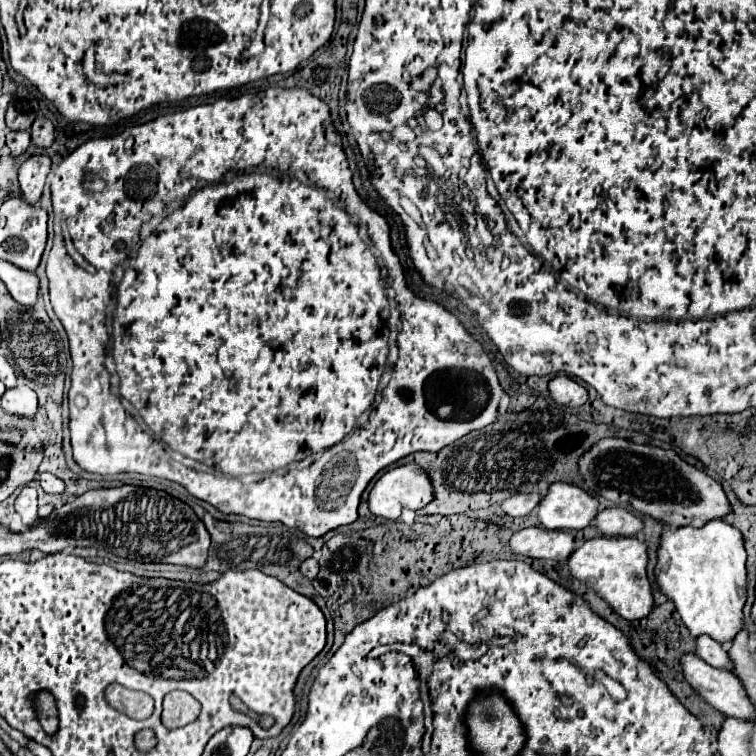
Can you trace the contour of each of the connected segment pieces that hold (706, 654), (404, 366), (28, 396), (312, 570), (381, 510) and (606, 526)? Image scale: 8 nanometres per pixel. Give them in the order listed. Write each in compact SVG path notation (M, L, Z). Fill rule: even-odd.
M699 636L697 638L697 656L701 660L705 660L709 666L715 666L715 668L725 668L725 670L733 670L733 662L729 658L729 652L727 652L727 646L715 642L713 638L709 636Z
M267 88L267 90L265 90L265 92L261 92L261 94L243 94L243 96L239 96L239 98L231 98L231 100L227 100L227 98L221 98L221 100L217 100L217 102L213 102L213 104L201 104L201 106L195 106L195 108L189 108L189 110L183 110L183 112L175 112L175 114L163 114L163 116L159 116L159 118L155 118L155 120L151 120L151 122L145 122L145 124L139 124L139 126L129 126L129 128L125 128L125 130L123 130L123 132L121 132L121 134L117 134L117 136L109 136L109 138L95 138L95 140L89 140L89 142L85 142L85 144L81 144L81 146L79 146L79 148L75 148L75 150L73 150L73 152L71 152L71 154L69 154L69 156L67 156L67 158L65 158L65 160L63 160L63 162L61 162L61 164L59 164L59 166L57 166L57 170L55 170L55 172L53 172L53 178L51 178L51 198L53 198L53 230L54 230L54 235L55 235L55 230L61 230L61 229L62 229L62 232L63 232L63 230L66 230L66 231L67 231L67 232L68 232L68 233L69 233L69 236L71 236L71 244L73 244L73 248L75 248L75 250L77 250L77 252L79 252L79 254L81 254L81 258L83 258L83 262L75 262L75 260L73 260L73 258L71 258L71 256L69 256L69 254L67 254L67 252L61 252L61 250L55 250L55 252L51 252L51 254L49 254L49 260L47 260L47 278L49 278L49 296L51 296L51 306L53 306L53 312L55 312L55 314L57 314L57 318L59 318L59 320L61 320L61 324L63 324L63 328L65 328L65 332L67 332L67 338L69 338L69 352L71 352L71 360L73 360L73 372L71 372L71 390L69 390L69 430L71 430L71 446L73 446L73 460L75 460L75 462L77 462L77 464L79 464L79 466L81 466L81 468L83 468L83 470L85 470L85 472L91 472L91 474L101 474L101 476L107 476L107 474L121 474L121 472L133 472L133 474L143 474L143 476L155 476L155 478L165 478L165 480L171 480L171 482L177 482L177 484L181 484L181 486L183 486L183 488L185 488L185 490L187 490L187 492L189 492L189 494L191 494L191 496L195 496L195 498L199 498L199 500L203 500L203 502L209 502L209 504L211 504L211 506L215 506L215 508L219 508L219 510L221 510L221 512L225 512L225 514L241 514L241 516L247 516L247 518L251 518L251 520L263 520L263 522L281 522L281 524L285 524L285 526L289 526L289 528L297 528L297 530L301 530L301 532L303 532L303 534L307 534L307 536L313 536L313 538L319 538L319 536L325 536L325 534L327 534L327 532L329 532L329 530L335 530L335 528L339 528L339 526L347 526L347 524L353 524L353 522L355 522L355 520L357 520L357 508L359 508L359 502L361 502L361 494L363 494L363 490L365 490L365 488L367 488L367 484L369 484L369 482L371 482L371 480L373 480L373 476L375 476L375 474L377 474L377 472L379 472L379 470L383 470L383 468L387 468L387 466L391 466L391 464L395 464L395 462L397 462L397 460L399 460L399 458L403 458L403 456L409 456L409 454L413 454L413 452L419 452L419 450L425 450L425 452L437 452L437 450L441 450L441 448L445 448L445 446L449 446L449 444L453 444L453 442L457 442L457 438L463 438L463 436L465 436L465 434L469 434L469 432L473 432L473 430L481 430L481 428L485 428L485 426L489 426L489 424L493 424L493 422L495 422L495 420L497 420L497 408L499 408L499 400L501 400L501 396L503 396L503 388L501 388L501 384L499 384L499 380L497 380L497 372L495 372L495 368L493 368L493 362L491 362L491 358L489 358L489 356L487 356L487 354L485 354L485 352L483 352L483 348L481 348L481 344L479 344L479 342L477 342L477 340L475 340L475 338L473 338L473 336L471 336L471 334L469 334L469 332L467 332L467 330L465 330L465 326L463 326L463 324L461 324L461 322L459 322L459 318L457 318L457 316L453 316L453 314L451 314L451 312L447 312L447 310L445 310L445 308L443 308L443 306L439 306L439 304L437 304L437 302L433 302L433 300L425 300L425 298L419 298L419 296L415 296L415 294L413 294L413 292L411 292L411 290L409 290L409 288L407 288L407 284L405 284L405 276L403 276L403 266L401 266L401 262L399 262L399 258L397 258L397 254L395 254L395 252L393 252L393 250L391 250L391 238L389 238L389 224L387 224L387 220L385 220L385 218L383 218L383 216L381 216L381 214L377 214L377 212L375 212L375 210L371 210L371 208L369 208L369 206L367 206L367 204L365 204L365 202L363 202L363 200L361 200L361 198L359 198L359 194L357 194L357 190L355 190L355 186L353 186L353 180L351 180L351 170L349 170L349 164L347 164L347 156L345 156L345 152L343 152L343 142L341 142L341 136L339 136L339 134L337 134L337 132L335 132L335 130L333 130L333 128L331 128L331 114L329 114L329 106L327 106L327 104L325 104L325 102L321 102L321 100L319 100L319 98L317 98L317 96L313 96L313 94L311 94L311 92L309 92L309 90L305 90L305 88ZM231 166L235 166L235 168L239 168L239 170L241 170L241 172L251 172L251 170L259 170L259 172L273 172L273 170L277 170L277 172L295 172L295 170L303 170L303 172L307 172L307 174L309 174L309 178L311 178L311 180L313 180L313 182L315 182L315 184L319 184L319 186L321 186L321 188L325 188L325 190L327 190L327 192L331 192L331 194L335 194L335 198L337 198L337 200L339 200L339 202L343 202L343 206L345 206L345 208L341 208L341 206L337 206L337 204L335 204L335 202L333 202L333 200L331 200L331 198L327 198L327 196L325 196L325 194L323 194L323 192L321 192L321 190L317 190L317 186L309 186L309 184L301 184L301 182L299 182L299 180L295 180L295 178L291 178L291 176L271 176L271 174L257 174L257 172L253 172L253 174L237 174L237 176L235 176L235 178L233 178L233 180L231 180L231 182L229 182L229 184L225 184L225 182L219 182L219 180L221 180L221 178L223 178L223 174L225 174L225 172L227 172L227 168L231 168ZM87 172L99 172L99 174L103 174L103 176L105 176L105 188L103 188L103 192L101 192L101 194L91 194L91 192L87 192L87 190L85 190L85 188L81 188L81 182L83 182L83 178L85 178L85 174L87 174ZM141 178L145 178L145 182L147 182L147 186L141 186ZM187 196L189 196L189 200L185 200L185 204L183 204L183 206L181 206L181 208L177 208L177 210L175 210L175 212L171 212L171 214L169 214L169 216L165 216L165 218L163 218L163 222L161 222L161 224L159 224L159 226L157 226L157 230L155 230L155 232L153 232L153 234L151 234L151 236L147 236L147 238L145 238L145 240L143 240L143 244L141 244L141 248L139 248L139 252L137 252L137 256L135 256L135 258L131 258L131 260L129 260L129 268L127 268L127 270L125 270L125 274L123 274L123 280L121 280L121 282L119 282L119 284L117 284L117 288L115 288L115 300L117 300L117 304L115 304L115 312L113 312L113 324L111 324L111 353L109 353L109 354L108 354L108 353L107 353L107 354L106 354L106 355L108 355L108 356L106 356L106 358L105 358L105 344L107 344L107 340L109 340L109 332L107 332L107 326L105 326L105 322L107 322L107 312L105 312L105 310L107 310L107 308L111 308L111 306L113 306L113 290L111 290L111 284L109 284L109 282L111 282L111 274L113 274L113 270L115 270L115 268L117 268L117 266L119 266L119 264L121 264L121 262L125 262L125 258L129 258L129 246L131 246L131 244L135 244L135 242L137 242L137 240L139 240L139 228L141 228L141 224L143 224L143 222L147 222L147 220L149 220L149 218L153 218L153 216L155 216L155 214L161 214L161 210L163 210L163 208L165 208L165 204L167 204L167 202L171 202L171 200L175 200L175 198L179 198L179 200L183 200L183 198L187 198ZM345 210L347 210L347 212L349 212L349 214L351 214L351 216L353 216L353 218L359 218L359 222L361 222L361 224L363 224L363 226L365 226L365 228L367 228L367 232L369 232L369 238L371 238L371 240L373 240L373 244L375 244L375 248L377 248L377 250L379 250L379 252L381 252L381 258L383 258L383 260L385 260L385 266L387 266L387 280L389 280L389 284L391 284L391 286L393 286L393 288L395 288L395 292L397 292L397 302L399 302L399 310L401 310L401 332L399 332L399 327L398 327L398 322L399 322L399 316L400 316L400 313L399 313L399 310L398 310L398 304L397 304L397 302L396 302L396 300L395 300L395 296L394 296L394 295L395 295L395 292L394 292L394 290L393 290L393 289L392 289L392 288L390 288L390 287L389 287L389 288L387 288L387 282L385 282L385 276L383 276L383 274L381 274L381 266L379 266L379 262L377 262L377 258L375 258L375 256L373 256L373 252L371 252L371 250L369 250L369 248L367 248L367 244L365 244L365 242L363 242L363 240L361 240L361 236L359 236L359 228L357 228L357 224L355 224L355 222L353 222L353 220L351 220L351 218L349 218L349 214L347 214L347 212L345 212ZM118 392L119 392L119 396L121 396L121 398L125 398L125 400L126 400L126 402L125 402L125 404L126 404L126 403L127 403L127 406L128 406L128 408L129 408L129 406L130 406L130 409L127 409L127 411L126 411L126 412L125 412L125 408L123 408L123 404L121 404L121 398L119 398L119 396L113 396L113 394L117 394L117 393L118 393ZM368 418L369 418L369 422L367 422L367 426L365 426L365 428L361 428L361 430L355 430L355 426L357 426L357 423L358 423L358 425L359 425L359 426L362 426L362 425L363 425L363 424L364 424L364 423L365 423L365 422L366 422L366 421L367 421L367 420L368 420ZM174 452L177 452L177 453L179 453L179 455L180 455L180 454L181 454L181 456L183 456L183 457L185 457L185 458L189 458L189 459L191 459L191 460L193 460L193 461L194 461L194 462L195 462L195 461L197 461L197 462L201 462L201 464L205 464L205 466L207 466L207 467L208 467L208 468L209 468L209 470L207 470L207 471L205 471L205 472L197 472L197 470L193 470L193 468L185 468L185 466L186 466L186 467L187 467L187 465L185 465L185 464L182 464L182 463L181 463L181 464L179 464L179 461L177 461L177 462L175 462L175 461L176 461L176 460L175 460L175 459L174 459ZM283 468L285 468L285 469L288 469L288 470L289 470L289 472L287 472L287 474L283 474L283 476L277 476L277 474L271 474L271 473L272 473L272 472L275 472L275 470L280 470L280 469L283 469Z
M15 386L3 394L1 408L7 414L33 418L37 412L37 394L29 386Z
M307 558L303 564L301 564L301 572L309 578L309 580L315 580L317 574L319 574L319 564L315 558Z
M405 464L385 472L369 494L369 510L375 516L397 520L403 508L421 510L433 500L429 476L417 464Z
M619 506L599 512L593 524L605 536L635 536L643 528L643 520L639 516Z

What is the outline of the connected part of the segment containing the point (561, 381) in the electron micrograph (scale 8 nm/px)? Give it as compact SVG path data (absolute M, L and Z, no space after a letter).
M555 376L549 382L549 394L557 404L583 406L587 402L587 390L569 376Z

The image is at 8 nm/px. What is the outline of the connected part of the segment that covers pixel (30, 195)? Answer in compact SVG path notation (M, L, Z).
M31 156L19 166L19 184L25 202L29 204L39 202L49 170L51 170L49 156Z

